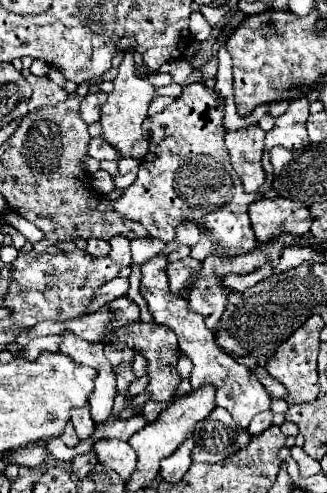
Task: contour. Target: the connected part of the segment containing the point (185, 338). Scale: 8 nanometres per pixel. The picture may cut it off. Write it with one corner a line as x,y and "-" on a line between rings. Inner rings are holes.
156,254
154,258
150,258
148,262
142,264
140,294
146,300
154,320
158,324
168,326
178,336
180,352
192,360
192,364
194,364
192,374
190,374
192,388
200,388
202,384
212,384
216,388
216,406
226,408
238,426
248,428
250,420
256,414
270,410
272,400
270,400
268,392
264,390
264,386
250,374
250,370
246,366
238,364
232,356
222,354
222,350
218,350
218,346
214,344
214,334
206,328
202,314
192,312
184,298
170,292
168,278
166,278
166,264
168,262
166,262
164,254

